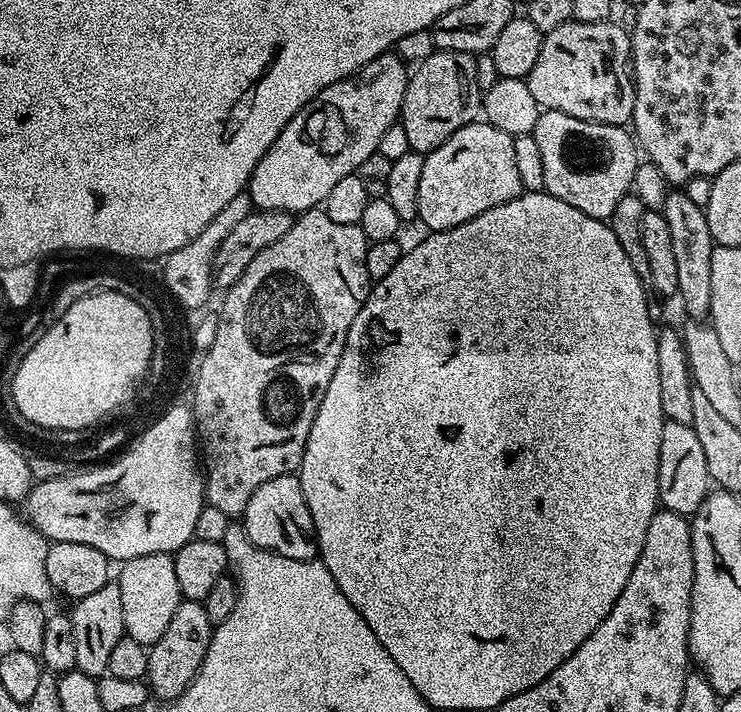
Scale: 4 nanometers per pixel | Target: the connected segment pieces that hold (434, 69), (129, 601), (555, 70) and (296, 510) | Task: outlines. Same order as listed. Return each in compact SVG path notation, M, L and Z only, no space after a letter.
M436 50L417 63L409 75L398 123L406 130L411 151L427 154L442 146L459 128L473 123L481 112L482 93L476 81L473 53Z
M167 552L162 554L146 554L133 560L123 561L118 577L122 590L122 618L126 635L134 638L134 642L142 642L151 646L162 638L166 626L170 626L170 618L174 618L174 610L178 610L181 594L178 590L178 577L174 575L174 562Z
M572 19L558 30L544 33L542 50L538 50L538 62L534 62L534 70L526 77L530 86L530 94L534 94L536 103L541 109L549 112L570 114L574 118L582 118L586 122L602 122L603 124L627 125L634 110L634 77L630 71L632 54L632 37L616 25L616 22L578 22Z
M289 474L270 478L270 482L262 482L262 486L250 494L250 502L246 502L242 527L248 540L262 550L270 550L295 560L317 559L314 518L306 506L299 475Z

